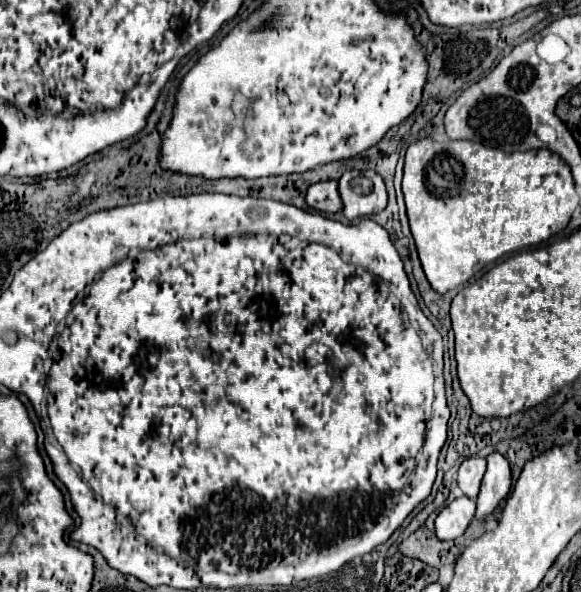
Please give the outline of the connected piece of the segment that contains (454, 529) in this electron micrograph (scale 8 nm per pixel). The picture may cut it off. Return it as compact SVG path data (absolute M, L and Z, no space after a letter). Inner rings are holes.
M464 495L454 499L450 505L446 505L438 513L438 517L434 521L436 537L440 541L458 539L466 531L466 527L470 525L470 521L474 517L474 511L476 511L476 503L472 499L468 499Z

